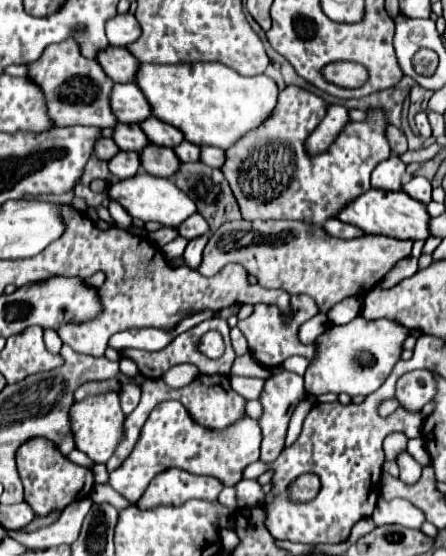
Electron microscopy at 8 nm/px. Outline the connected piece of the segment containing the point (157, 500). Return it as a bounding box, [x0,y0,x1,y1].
[138,469,222,509]

